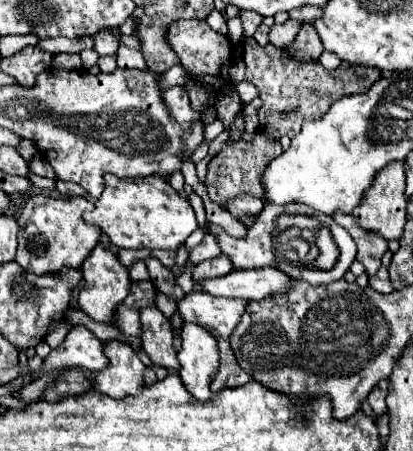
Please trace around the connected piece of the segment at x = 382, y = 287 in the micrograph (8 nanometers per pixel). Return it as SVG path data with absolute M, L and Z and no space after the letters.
M379 268L379 272L369 280L369 286L375 288L377 292L383 292L383 294L389 294L393 288L391 288L391 282L389 282L389 272L387 268Z

